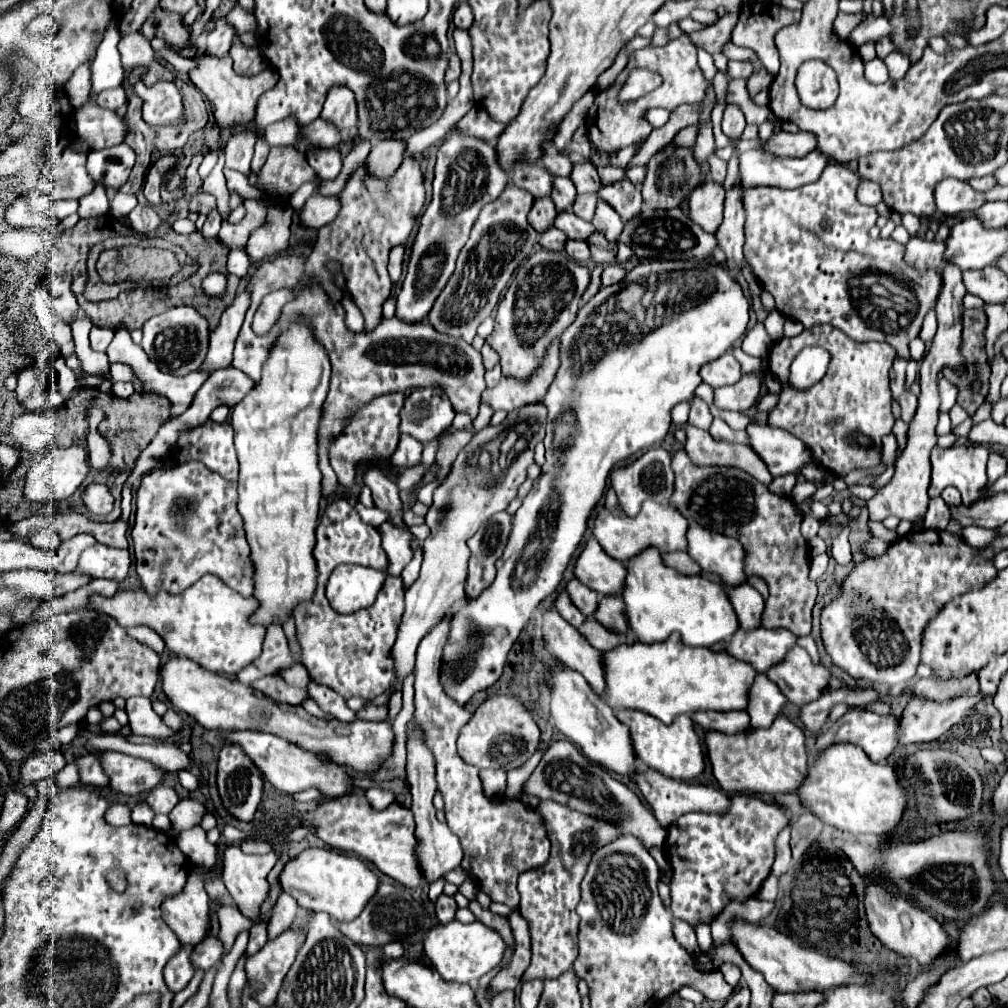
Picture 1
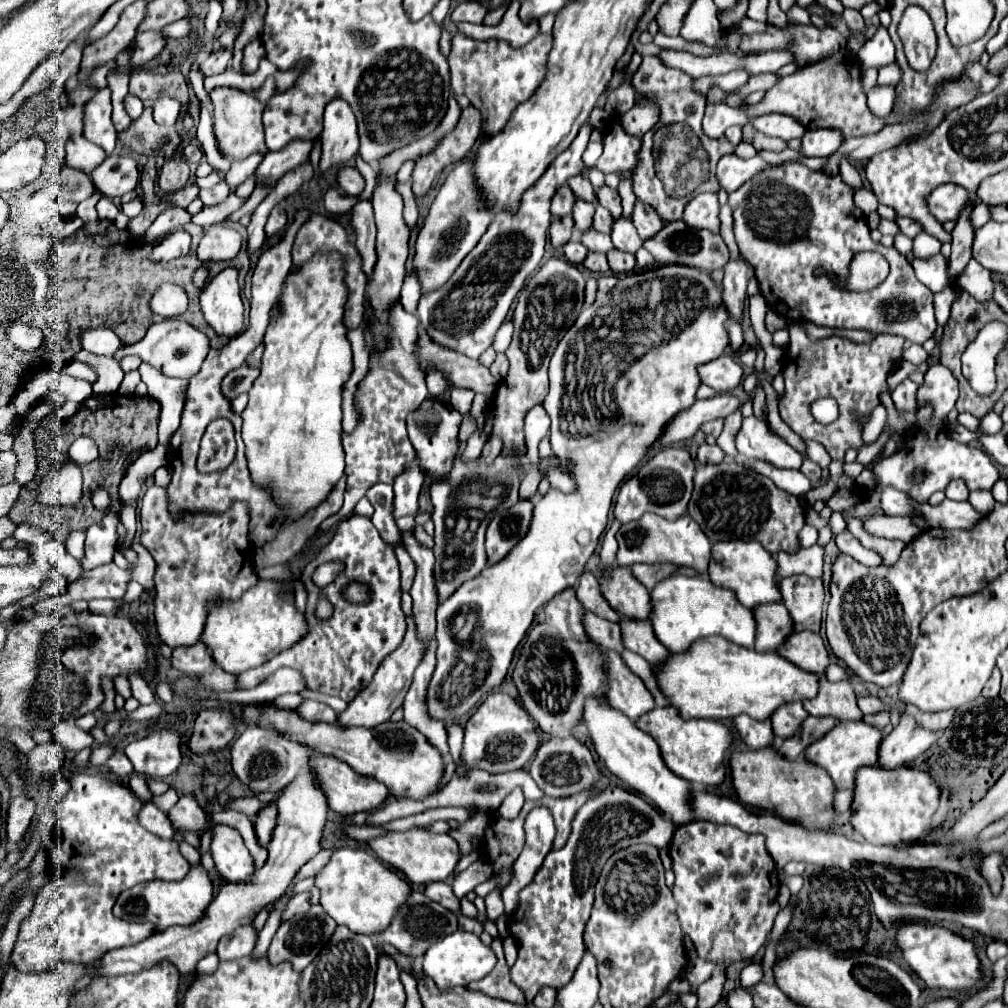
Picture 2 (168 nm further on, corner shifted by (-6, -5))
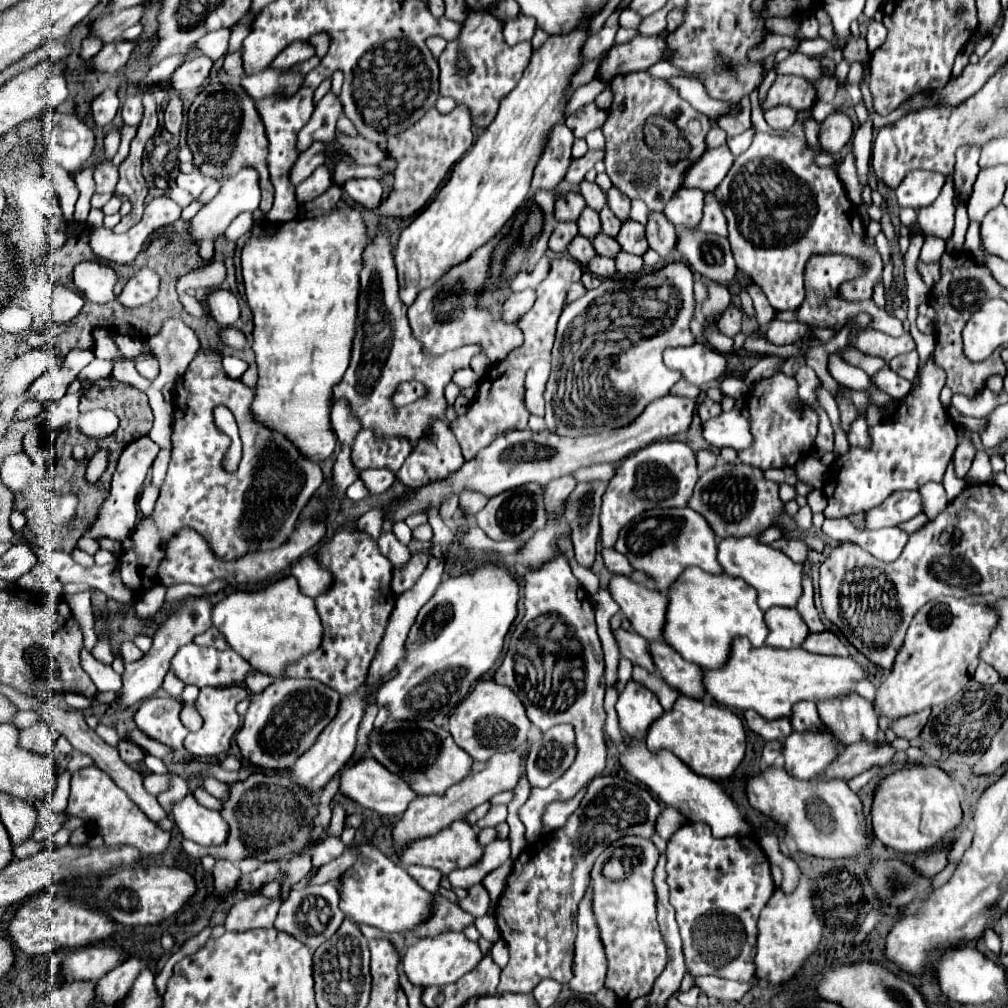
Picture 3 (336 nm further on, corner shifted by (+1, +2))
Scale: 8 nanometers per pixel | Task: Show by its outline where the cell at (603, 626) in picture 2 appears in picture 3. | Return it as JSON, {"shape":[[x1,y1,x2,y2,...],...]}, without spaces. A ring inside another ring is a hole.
{"shape":[[621,627,615,629,613,635,615,635,615,641,617,641,617,645,619,645,619,655,621,655,621,657,629,659,629,661,635,663,635,665,645,667,645,669,651,671,651,673,655,671,653,661,651,661,651,655,649,655,649,651,647,651,647,641,645,641,641,635,631,633,631,631,625,631,625,629,621,629]]}

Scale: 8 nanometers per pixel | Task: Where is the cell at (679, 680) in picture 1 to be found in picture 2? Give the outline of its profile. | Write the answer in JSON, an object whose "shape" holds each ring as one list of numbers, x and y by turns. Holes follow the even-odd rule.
{"shape":[[720,636,696,640,692,652,668,658,656,670,656,678,662,692,672,700,674,708,680,708,686,720,726,720,740,714,748,714,754,720,768,720,782,704,816,698,820,680,818,674,798,668,776,652,760,654,754,648,738,646]]}

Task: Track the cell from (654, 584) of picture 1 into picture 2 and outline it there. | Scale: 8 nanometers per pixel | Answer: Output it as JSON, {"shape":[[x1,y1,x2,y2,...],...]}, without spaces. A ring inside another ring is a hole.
{"shape":[[706,574,702,576,672,576,662,580,652,590,652,616,650,622,654,626,656,638,672,652,686,652,694,640,706,636,724,636,726,640,734,640,740,646,754,648,756,640,756,620,752,610,744,608,732,590,716,588]]}

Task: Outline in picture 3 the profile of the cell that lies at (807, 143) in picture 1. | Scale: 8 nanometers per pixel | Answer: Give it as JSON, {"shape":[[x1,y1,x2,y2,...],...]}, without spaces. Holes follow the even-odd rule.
{"shape":[[841,111,831,113,821,121,819,147,825,153,839,153,849,143,851,135,853,135,851,119]]}

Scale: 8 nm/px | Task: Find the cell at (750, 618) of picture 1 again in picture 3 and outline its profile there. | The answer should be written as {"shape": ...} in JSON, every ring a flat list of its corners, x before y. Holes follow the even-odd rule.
{"shape":[[769,609,765,611,765,623,769,625,769,637,765,639,767,647,801,647,801,643,809,635,809,627,805,625,797,609]]}

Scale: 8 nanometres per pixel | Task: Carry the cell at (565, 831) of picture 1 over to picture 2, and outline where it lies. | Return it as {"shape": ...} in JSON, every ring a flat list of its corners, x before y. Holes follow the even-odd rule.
{"shape":[[608,784,606,788,602,788,592,800,588,800,576,814,576,818,572,820,572,834,566,842,564,848,560,850,550,850,548,856,544,858,544,864,538,868,534,880,522,888,520,892,520,902,518,908,512,912,512,916,508,916,508,932,510,936,516,940,518,944,518,960,510,970,512,982,524,992,526,1002,530,1004,536,996,536,992,544,986,550,988,562,988,564,984,570,982,570,978,574,976,576,964,580,964,580,956,584,956,584,926,588,922,592,904,594,904,594,886,596,880,606,864,606,860,622,850,628,848,632,844,650,844,656,848,666,848,674,836,674,830,678,826,672,824,672,820,668,820,662,812,658,812,654,806,650,806,642,796,624,790,620,786]]}

